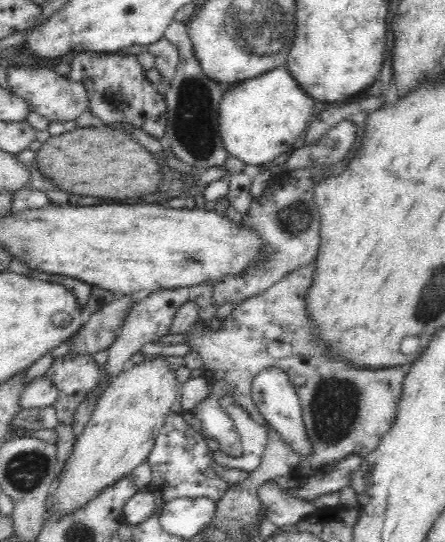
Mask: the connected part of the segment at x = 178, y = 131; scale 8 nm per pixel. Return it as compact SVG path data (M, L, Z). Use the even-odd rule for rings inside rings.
M172 22L164 36L179 49L180 61L171 85L164 95L168 112L161 143L163 146L168 145L178 159L197 170L224 166L228 151L219 133L217 111L225 89L209 77L209 74L205 74L205 70L201 67L188 34L188 23L184 25L184 22Z

